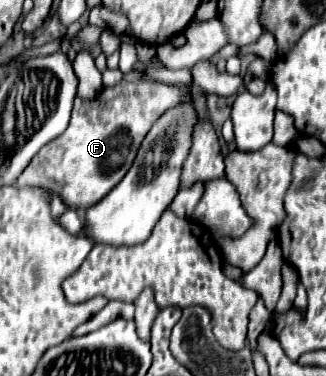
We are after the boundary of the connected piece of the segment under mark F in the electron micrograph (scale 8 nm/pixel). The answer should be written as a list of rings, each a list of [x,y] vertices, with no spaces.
[[[128,81],[106,87],[96,99],[90,101],[76,97],[68,129],[36,153],[36,157],[18,177],[18,185],[50,189],[62,197],[68,209],[84,211],[96,205],[96,201],[108,195],[112,187],[122,181],[154,121],[158,121],[166,109],[192,103],[194,97],[178,87]]]

